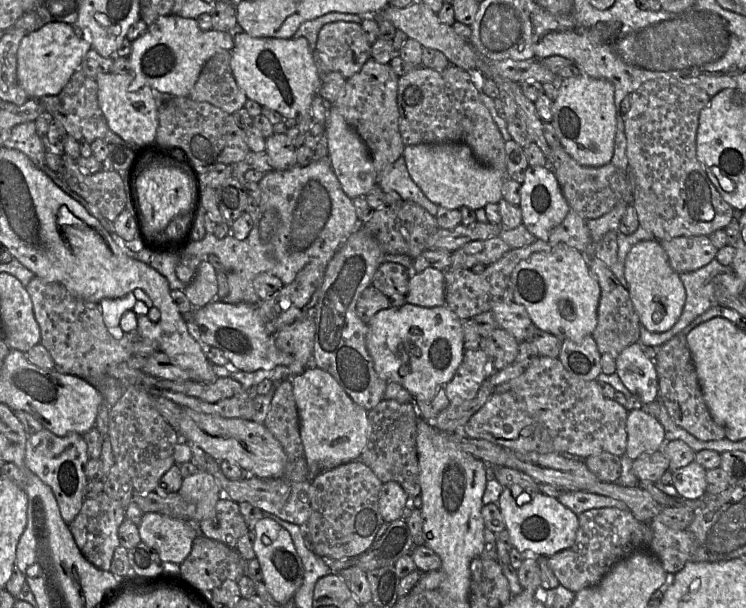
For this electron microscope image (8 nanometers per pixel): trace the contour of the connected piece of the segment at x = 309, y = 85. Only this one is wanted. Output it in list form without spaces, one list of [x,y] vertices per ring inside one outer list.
[[[242,32],[233,38],[234,47],[230,51],[230,67],[238,87],[248,100],[253,100],[262,107],[279,112],[284,118],[298,119],[310,112],[314,97],[318,94],[322,80],[317,71],[309,42],[305,37],[297,39],[252,37]]]

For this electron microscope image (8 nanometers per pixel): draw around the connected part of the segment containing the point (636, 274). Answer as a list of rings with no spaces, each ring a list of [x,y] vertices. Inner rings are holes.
[[[644,240],[632,246],[625,261],[625,278],[640,323],[653,333],[663,333],[671,329],[683,312],[686,290],[680,275],[670,266],[659,240]]]

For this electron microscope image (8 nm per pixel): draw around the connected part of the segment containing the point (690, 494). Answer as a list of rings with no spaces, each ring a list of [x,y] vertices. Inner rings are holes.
[[[695,461],[673,471],[673,486],[679,496],[684,499],[696,500],[706,494],[707,470]]]

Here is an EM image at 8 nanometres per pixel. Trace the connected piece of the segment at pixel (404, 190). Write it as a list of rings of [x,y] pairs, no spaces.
[[[401,155],[384,174],[379,176],[379,186],[386,193],[395,191],[405,201],[412,201],[435,216],[438,205],[430,201],[415,184],[408,172],[405,158]]]

